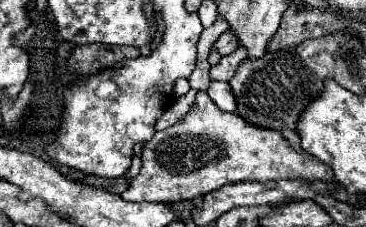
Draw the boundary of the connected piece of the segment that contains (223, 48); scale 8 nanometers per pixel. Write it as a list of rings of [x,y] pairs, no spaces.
[[[227,30],[227,32],[221,34],[221,38],[215,42],[215,48],[221,52],[221,56],[235,52],[235,50],[239,48],[239,38],[237,38],[237,34],[231,32],[231,30]]]

